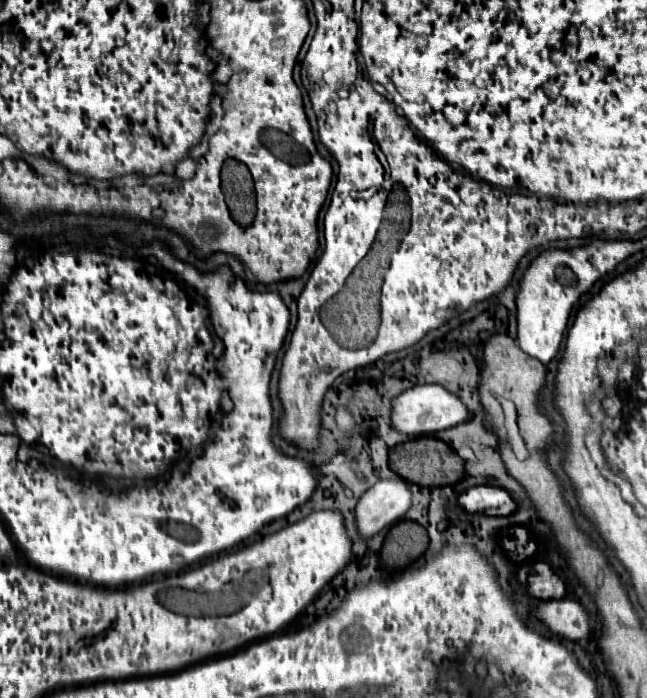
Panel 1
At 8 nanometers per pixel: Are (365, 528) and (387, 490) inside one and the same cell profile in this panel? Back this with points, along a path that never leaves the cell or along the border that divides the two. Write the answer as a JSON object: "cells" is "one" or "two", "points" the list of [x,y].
{"cells":"one","points":[[377,509]]}

